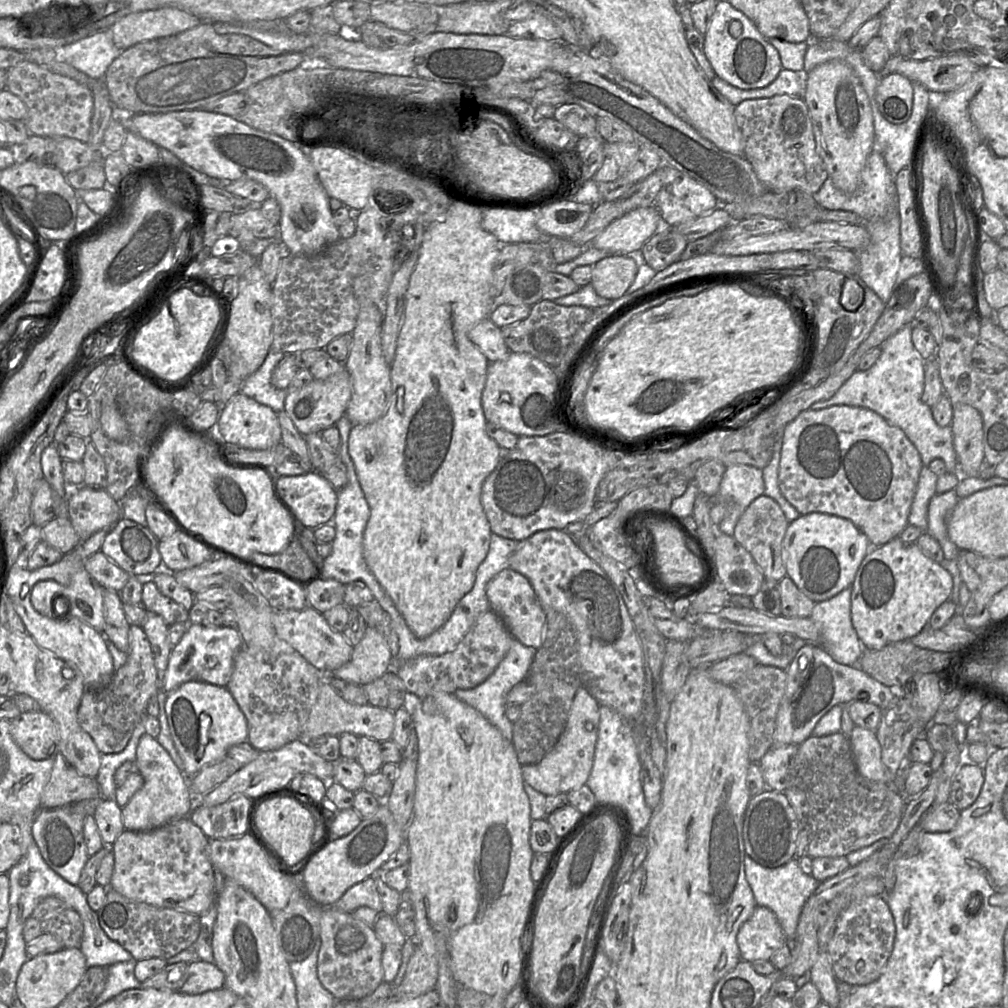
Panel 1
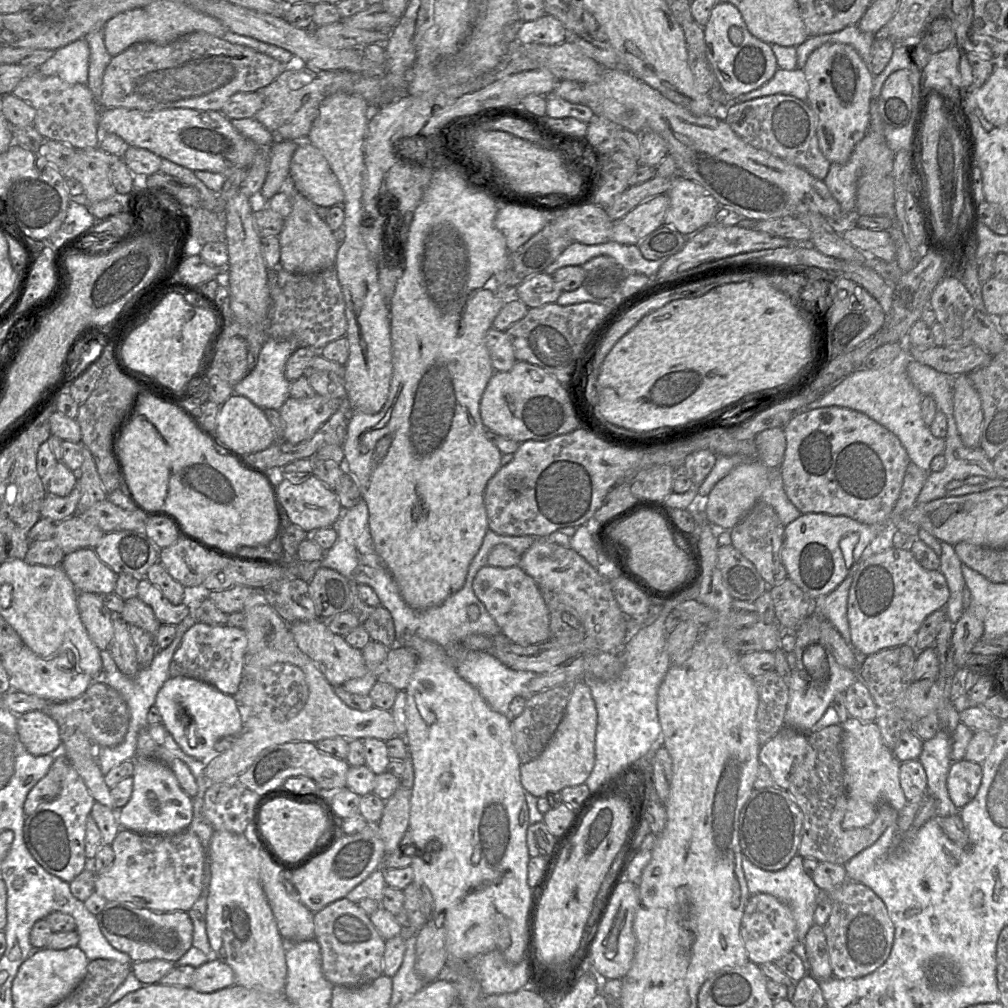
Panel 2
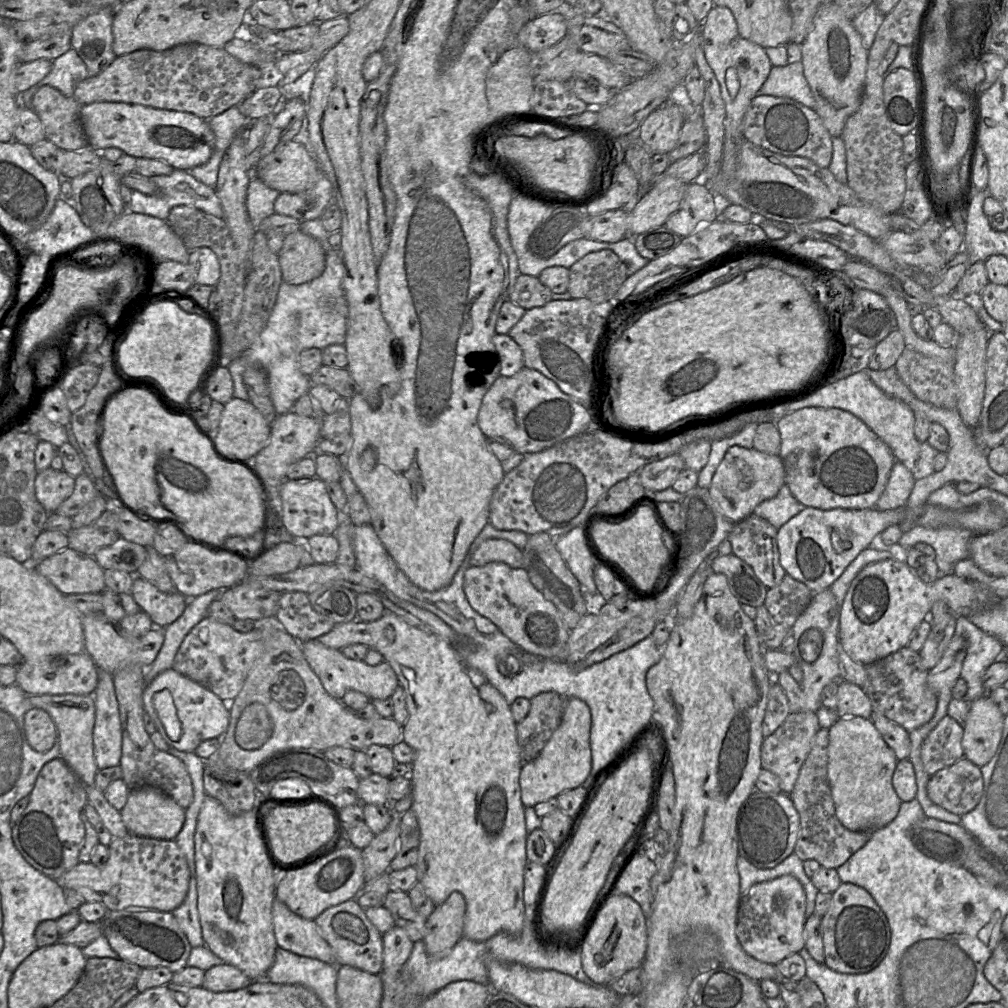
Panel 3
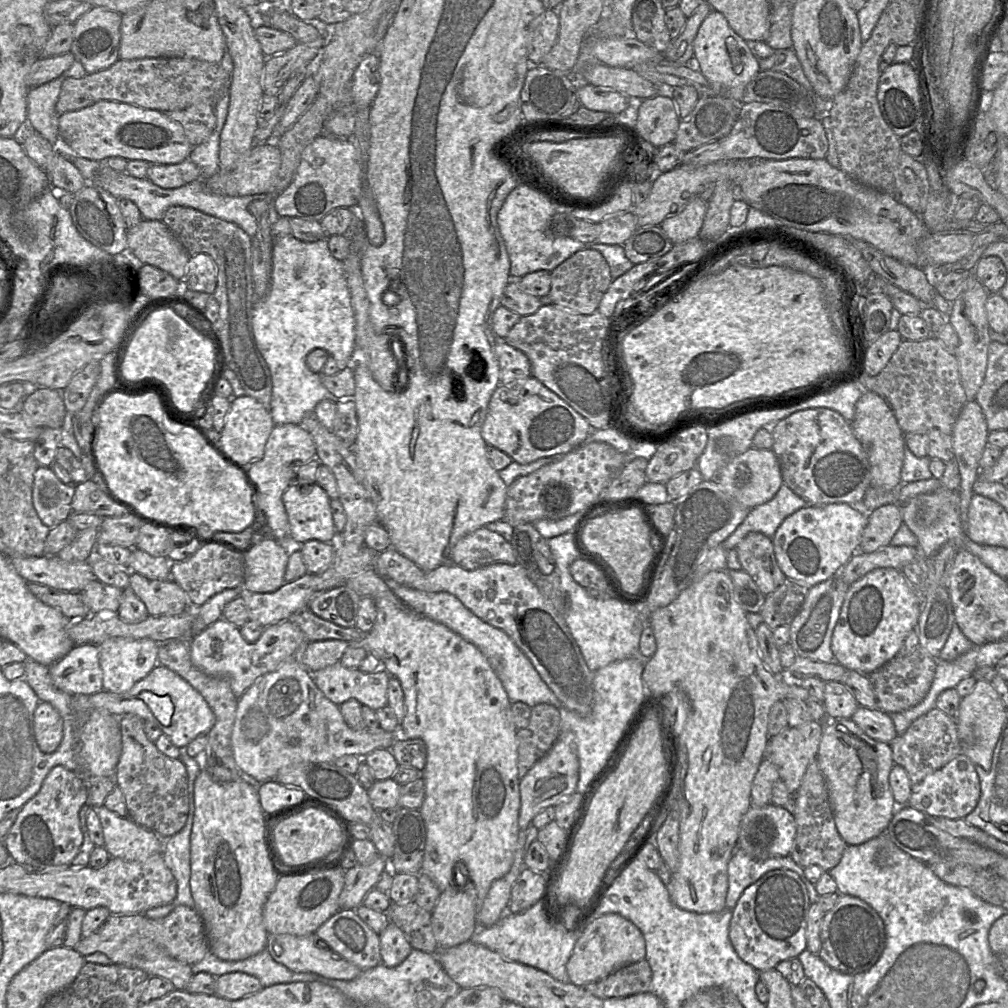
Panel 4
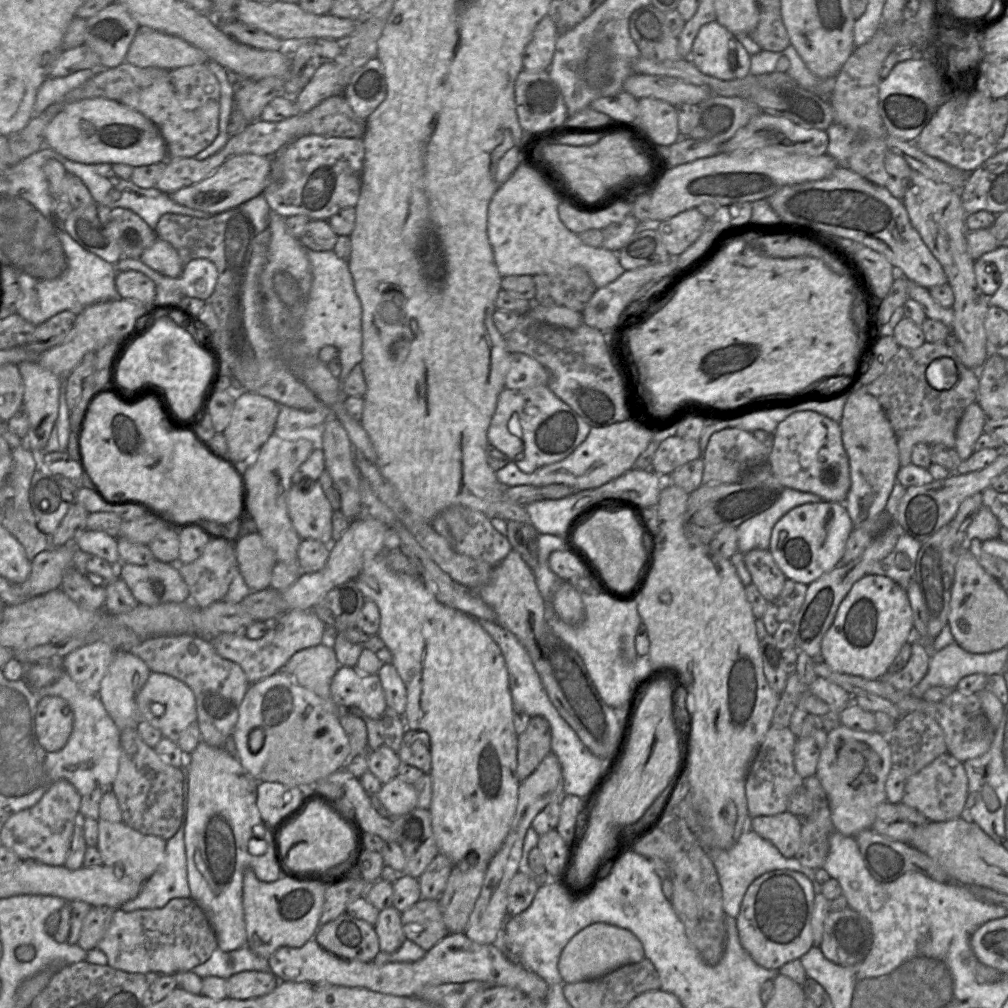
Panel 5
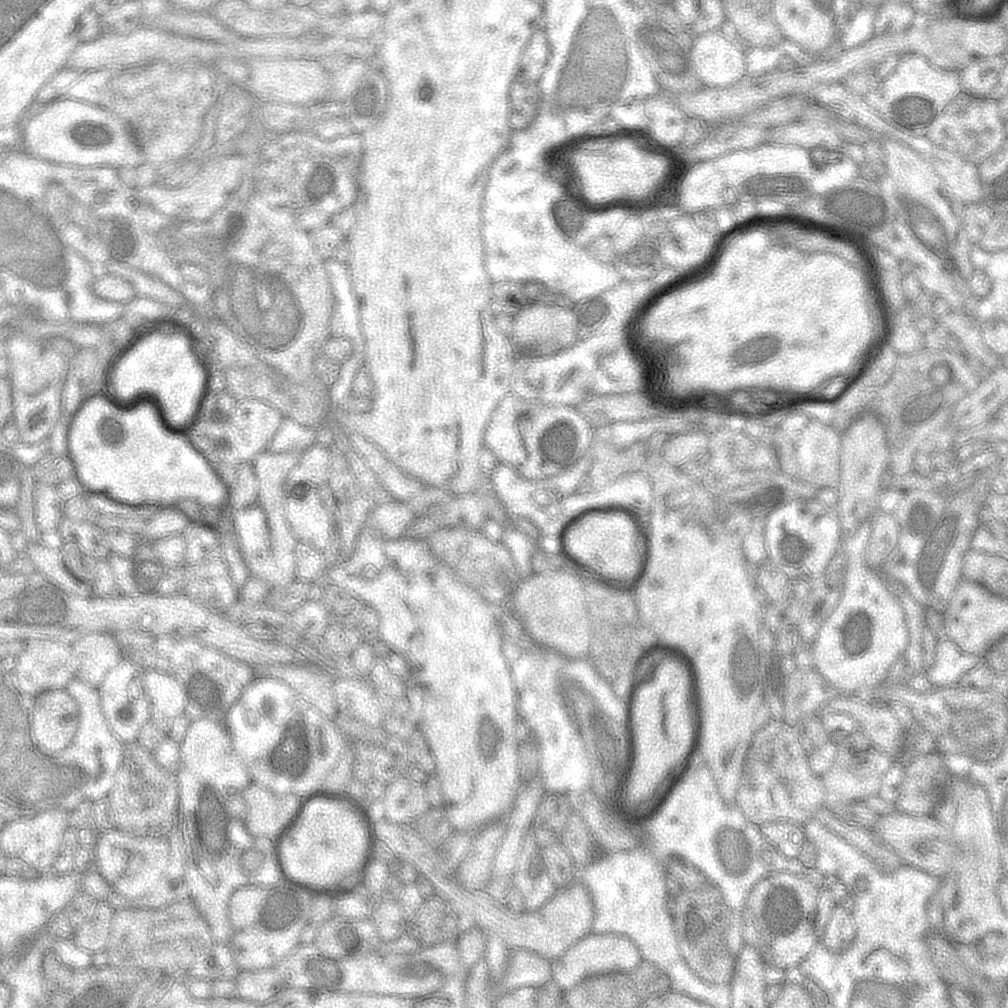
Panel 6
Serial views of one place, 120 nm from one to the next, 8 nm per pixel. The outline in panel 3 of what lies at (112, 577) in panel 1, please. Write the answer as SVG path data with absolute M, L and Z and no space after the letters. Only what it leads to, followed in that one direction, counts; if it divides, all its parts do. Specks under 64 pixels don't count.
M68 547L29 565L65 595L102 593L106 589L104 569L95 558Z

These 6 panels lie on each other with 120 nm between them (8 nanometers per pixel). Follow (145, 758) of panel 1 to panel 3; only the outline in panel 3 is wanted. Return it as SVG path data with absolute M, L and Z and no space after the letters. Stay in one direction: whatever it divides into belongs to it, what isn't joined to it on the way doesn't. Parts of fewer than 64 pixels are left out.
M145 786L130 791L120 814L130 834L175 840L184 825L186 809L159 789Z

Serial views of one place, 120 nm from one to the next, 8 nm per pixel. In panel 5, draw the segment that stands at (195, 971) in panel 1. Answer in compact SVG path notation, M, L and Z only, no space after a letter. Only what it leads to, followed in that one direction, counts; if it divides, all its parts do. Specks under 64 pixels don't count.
M243 971L228 978L226 990L228 998L251 999L272 992L279 980L272 974L259 971Z

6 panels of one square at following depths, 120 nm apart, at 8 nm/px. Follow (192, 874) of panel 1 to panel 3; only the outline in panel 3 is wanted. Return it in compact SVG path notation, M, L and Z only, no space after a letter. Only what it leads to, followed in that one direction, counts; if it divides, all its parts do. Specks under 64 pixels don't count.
M128 834L123 838L113 838L109 845L109 859L103 865L90 862L79 862L76 866L56 878L63 889L73 889L83 896L85 902L99 902L109 911L125 910L127 908L148 908L161 912L172 912L186 898L190 870L185 855L175 840L159 840Z

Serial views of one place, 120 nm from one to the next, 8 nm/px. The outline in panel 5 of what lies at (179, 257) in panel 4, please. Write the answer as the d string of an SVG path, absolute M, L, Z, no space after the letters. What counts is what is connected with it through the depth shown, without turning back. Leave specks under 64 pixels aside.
M159 238L137 260L170 278L179 278L184 268L173 246Z

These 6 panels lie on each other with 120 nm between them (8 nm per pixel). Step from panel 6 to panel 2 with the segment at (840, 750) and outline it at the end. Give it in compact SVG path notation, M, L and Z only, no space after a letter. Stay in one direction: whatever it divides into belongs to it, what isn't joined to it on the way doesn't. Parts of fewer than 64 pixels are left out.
M849 717L840 724L843 729L842 753L845 770L847 807L842 821L844 829L870 825L880 804L889 804L901 811L908 803L900 785L900 762L884 744L876 722L863 722Z

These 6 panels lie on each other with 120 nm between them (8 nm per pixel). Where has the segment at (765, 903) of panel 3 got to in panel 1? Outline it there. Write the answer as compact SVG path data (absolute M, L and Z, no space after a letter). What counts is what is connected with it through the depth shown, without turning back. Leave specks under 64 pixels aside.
M758 905L737 934L741 959L750 963L769 960L786 941L775 914L767 907Z

